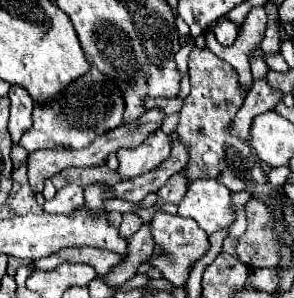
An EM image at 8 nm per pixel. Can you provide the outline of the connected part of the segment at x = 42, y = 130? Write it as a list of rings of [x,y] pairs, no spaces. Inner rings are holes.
[[[90,65],[90,71],[72,81],[58,97],[34,105],[34,125],[22,135],[20,145],[28,153],[38,149],[86,149],[96,137],[124,123],[124,107],[124,97],[118,85],[100,73],[96,65]]]

